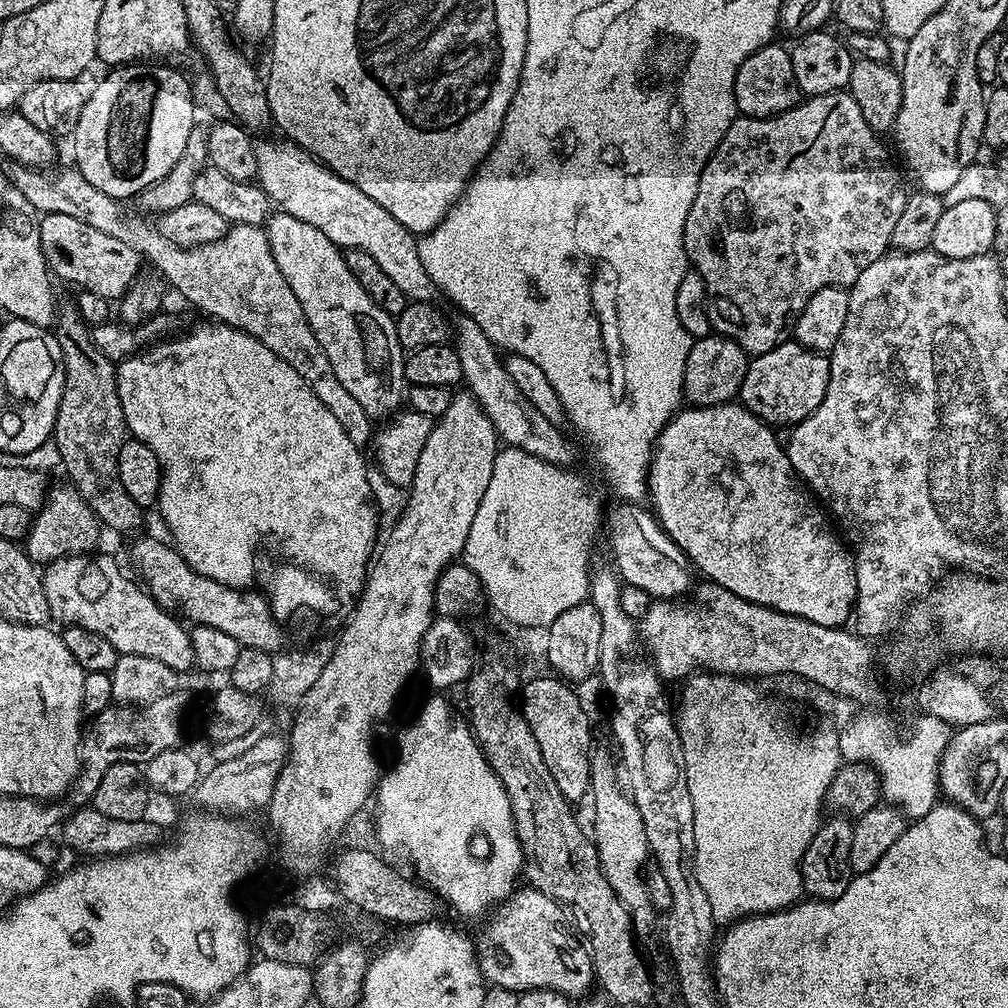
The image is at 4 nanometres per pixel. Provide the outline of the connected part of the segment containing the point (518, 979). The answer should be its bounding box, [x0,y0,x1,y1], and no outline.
[477,886,595,997]

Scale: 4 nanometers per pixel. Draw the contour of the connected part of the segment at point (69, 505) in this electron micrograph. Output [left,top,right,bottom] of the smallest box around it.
[22,482,102,566]

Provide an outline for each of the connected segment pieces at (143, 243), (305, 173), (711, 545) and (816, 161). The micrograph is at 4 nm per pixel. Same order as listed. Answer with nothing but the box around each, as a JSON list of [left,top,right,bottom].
[[6,163,373,450],[255,139,438,301],[647,402,856,628],[684,90,910,357]]

